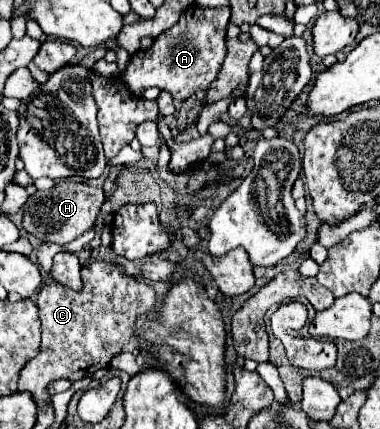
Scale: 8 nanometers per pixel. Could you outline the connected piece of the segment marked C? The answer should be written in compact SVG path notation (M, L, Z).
M92 260L90 264L86 264L82 268L82 282L84 282L84 290L82 292L74 292L70 288L64 288L60 284L48 284L40 290L38 294L38 310L40 310L40 322L42 322L42 346L36 358L32 358L20 372L18 378L18 390L20 392L30 392L34 396L34 402L38 404L38 408L46 410L50 404L50 394L48 394L48 386L60 378L68 378L68 376L84 376L88 372L88 368L98 366L100 360L104 362L104 366L110 364L112 356L116 356L118 352L124 350L124 346L134 340L136 336L136 320L142 314L150 314L156 308L158 296L156 290L146 284L142 278L136 278L132 274L128 274L122 266L118 264L108 264L102 260Z

